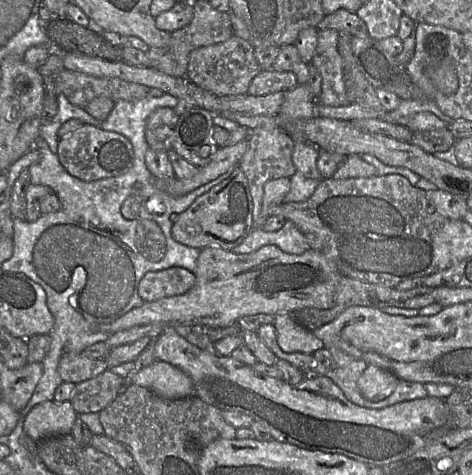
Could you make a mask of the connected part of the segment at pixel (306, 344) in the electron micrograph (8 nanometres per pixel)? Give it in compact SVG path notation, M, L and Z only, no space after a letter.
M291 313L276 314L273 325L277 332L277 343L287 353L313 354L325 348L323 341L300 324Z

